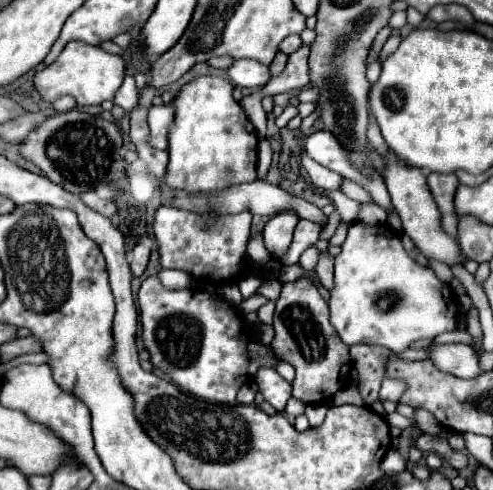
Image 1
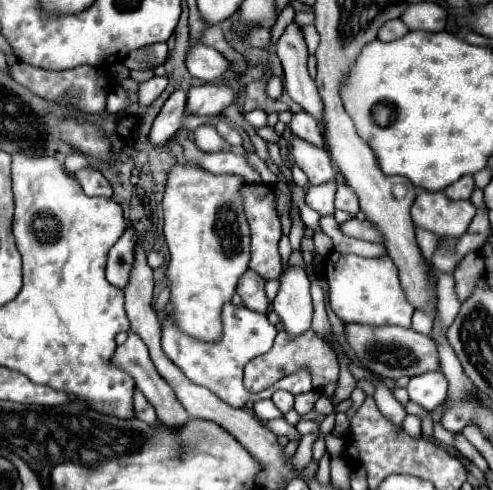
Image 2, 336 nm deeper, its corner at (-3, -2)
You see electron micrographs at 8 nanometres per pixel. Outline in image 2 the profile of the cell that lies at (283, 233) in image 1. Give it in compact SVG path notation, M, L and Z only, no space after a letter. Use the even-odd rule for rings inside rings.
M288 265L278 281L280 289L272 301L272 309L280 315L282 325L288 333L300 335L300 331L308 331L312 325L310 279L302 267Z

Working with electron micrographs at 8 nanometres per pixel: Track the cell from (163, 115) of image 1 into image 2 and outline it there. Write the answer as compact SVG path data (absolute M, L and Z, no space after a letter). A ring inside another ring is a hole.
M206 83L200 87L190 87L186 99L186 115L220 115L220 111L232 101L234 91L226 85Z

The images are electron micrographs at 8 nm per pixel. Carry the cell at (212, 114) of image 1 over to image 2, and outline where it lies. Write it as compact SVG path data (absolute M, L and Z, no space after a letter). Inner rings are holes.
M176 163L168 171L168 181L162 199L164 237L170 249L168 285L172 289L170 301L174 303L174 323L188 335L202 341L214 341L220 335L220 309L234 295L238 277L248 269L250 261L250 227L242 205L242 187L246 181L240 175L214 175L194 163Z

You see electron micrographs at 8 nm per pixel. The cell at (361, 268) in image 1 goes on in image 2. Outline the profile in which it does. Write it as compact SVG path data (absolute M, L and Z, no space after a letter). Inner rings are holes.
M330 253L324 259L324 273L330 285L330 307L344 323L362 323L370 327L410 327L414 305L406 299L398 279L398 269L388 255L360 257Z

